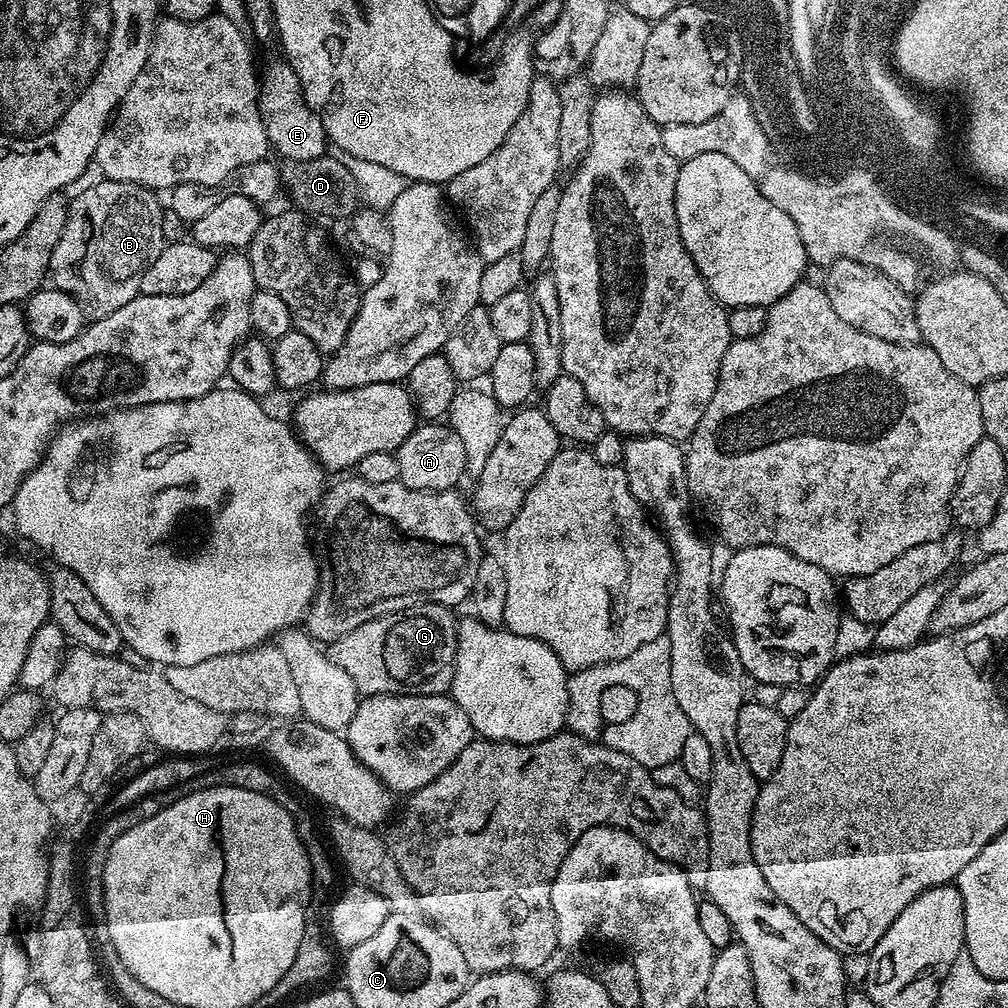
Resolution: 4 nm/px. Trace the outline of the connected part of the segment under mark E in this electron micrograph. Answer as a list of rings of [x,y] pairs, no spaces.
[[[277,58],[268,69],[263,69],[258,80],[258,99],[262,126],[266,126],[268,147],[277,152],[281,161],[310,162],[314,158],[325,155],[330,141],[318,114],[310,110],[304,97],[302,82],[298,74],[289,66],[287,60]]]

